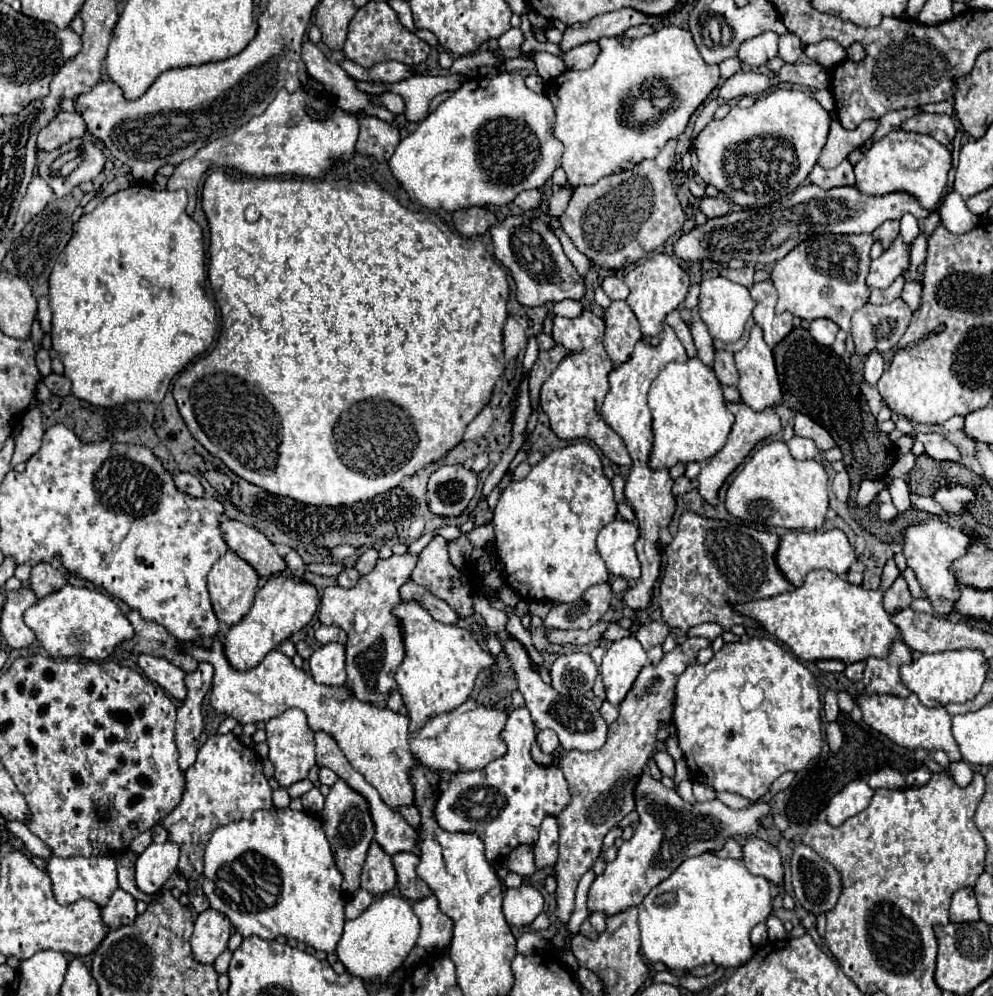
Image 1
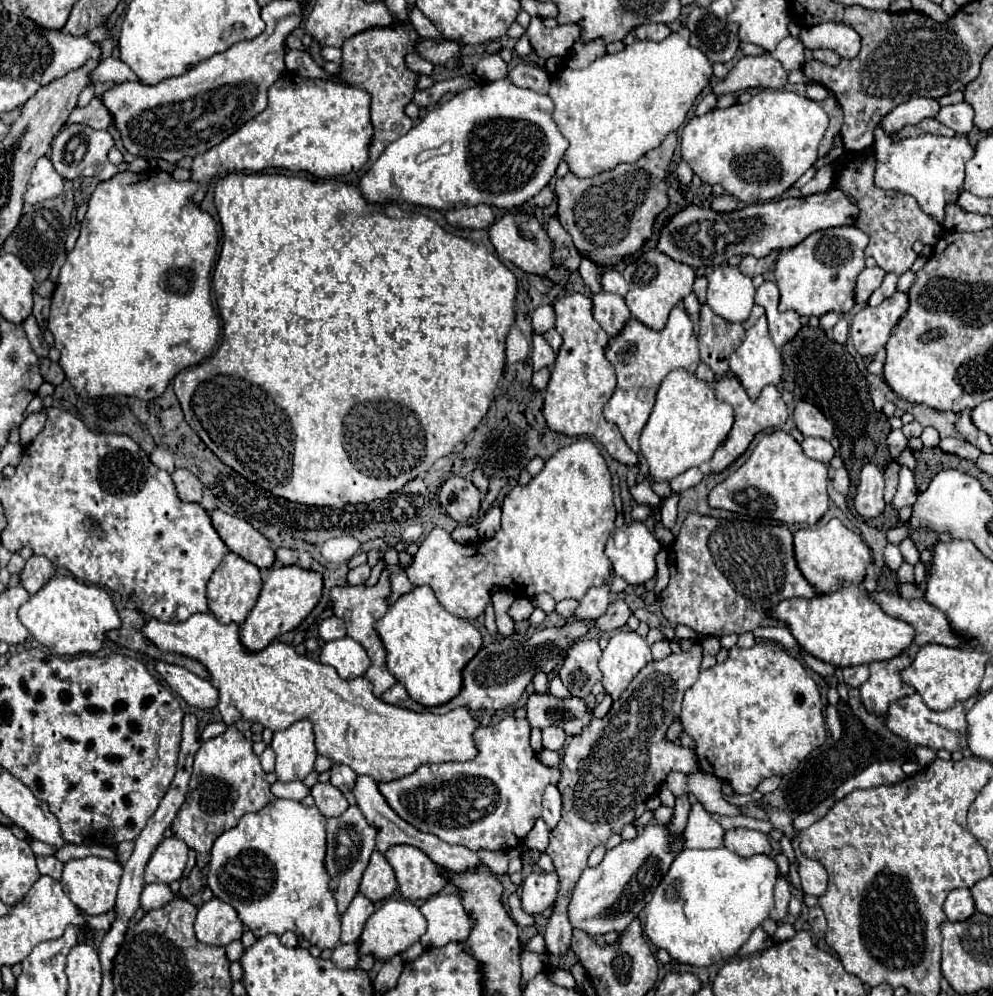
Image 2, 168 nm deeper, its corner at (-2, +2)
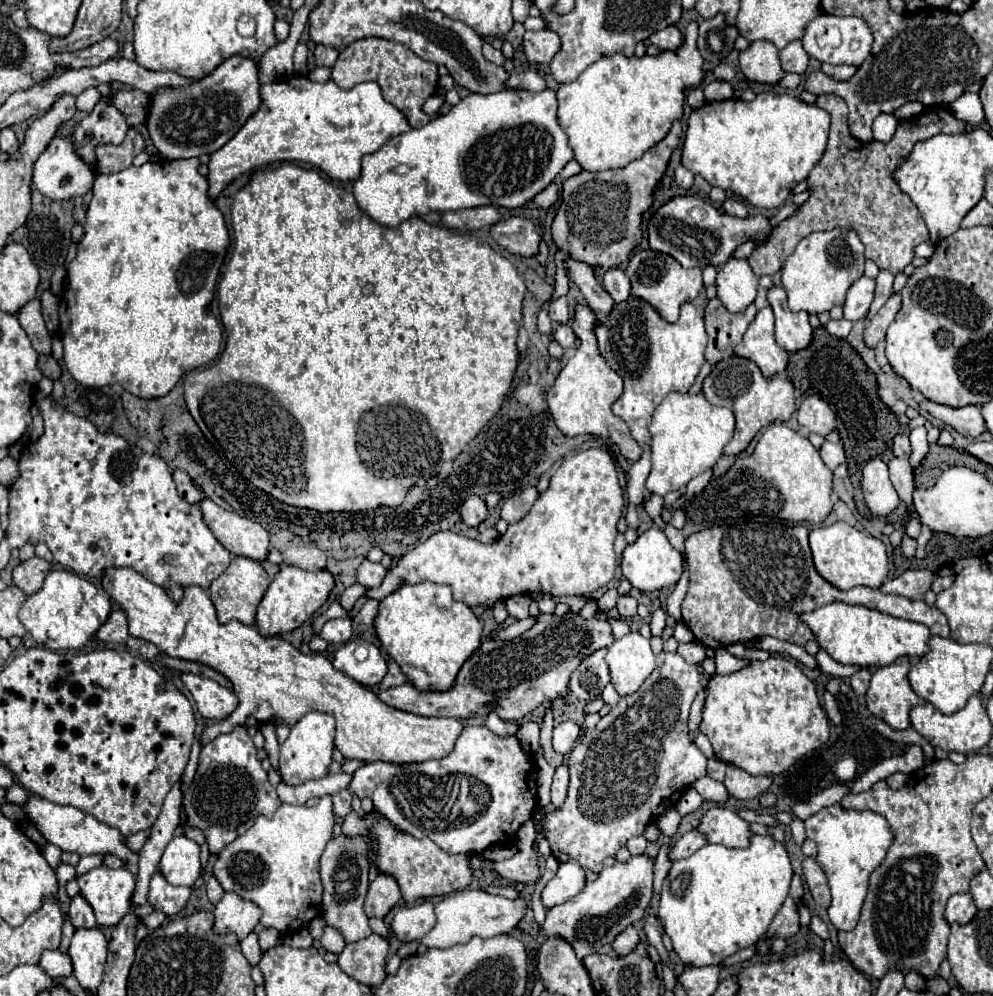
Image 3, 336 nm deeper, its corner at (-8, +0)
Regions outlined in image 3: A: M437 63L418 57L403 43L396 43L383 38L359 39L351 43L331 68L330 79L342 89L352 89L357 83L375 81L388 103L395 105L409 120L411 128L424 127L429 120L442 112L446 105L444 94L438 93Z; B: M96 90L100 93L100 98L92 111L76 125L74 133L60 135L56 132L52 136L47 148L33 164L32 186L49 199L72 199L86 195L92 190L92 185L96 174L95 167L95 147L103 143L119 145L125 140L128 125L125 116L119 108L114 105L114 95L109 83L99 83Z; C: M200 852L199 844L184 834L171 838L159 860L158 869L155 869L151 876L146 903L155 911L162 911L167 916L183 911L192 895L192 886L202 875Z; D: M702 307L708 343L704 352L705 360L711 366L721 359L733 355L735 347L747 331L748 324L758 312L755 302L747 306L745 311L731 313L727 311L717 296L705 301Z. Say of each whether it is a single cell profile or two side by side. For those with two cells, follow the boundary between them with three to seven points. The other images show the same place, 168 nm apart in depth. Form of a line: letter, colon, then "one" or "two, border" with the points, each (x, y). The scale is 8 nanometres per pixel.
A: two, border (437, 92), (420, 107), (431, 118)
B: two, border (73, 133), (73, 143), (77, 153), (93, 170)
C: two, border (158, 868), (172, 884), (191, 887)
D: one

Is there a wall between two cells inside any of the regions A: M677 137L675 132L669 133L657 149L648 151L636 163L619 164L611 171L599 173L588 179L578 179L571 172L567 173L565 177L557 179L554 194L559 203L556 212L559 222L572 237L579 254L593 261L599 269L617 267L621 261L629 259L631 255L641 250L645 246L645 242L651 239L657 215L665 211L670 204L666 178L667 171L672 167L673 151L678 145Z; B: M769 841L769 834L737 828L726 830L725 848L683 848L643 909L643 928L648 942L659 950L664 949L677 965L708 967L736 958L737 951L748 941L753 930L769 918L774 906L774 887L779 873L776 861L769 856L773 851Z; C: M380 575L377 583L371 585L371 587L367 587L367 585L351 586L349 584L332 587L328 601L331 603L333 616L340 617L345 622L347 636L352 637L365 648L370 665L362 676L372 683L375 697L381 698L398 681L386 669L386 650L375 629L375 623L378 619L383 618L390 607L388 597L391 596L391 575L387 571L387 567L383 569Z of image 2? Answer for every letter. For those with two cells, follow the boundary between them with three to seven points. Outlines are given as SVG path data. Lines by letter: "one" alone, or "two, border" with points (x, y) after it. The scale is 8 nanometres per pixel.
A: one
B: two, border (725, 848), (742, 856), (757, 854), (766, 854), (768, 856)
C: one

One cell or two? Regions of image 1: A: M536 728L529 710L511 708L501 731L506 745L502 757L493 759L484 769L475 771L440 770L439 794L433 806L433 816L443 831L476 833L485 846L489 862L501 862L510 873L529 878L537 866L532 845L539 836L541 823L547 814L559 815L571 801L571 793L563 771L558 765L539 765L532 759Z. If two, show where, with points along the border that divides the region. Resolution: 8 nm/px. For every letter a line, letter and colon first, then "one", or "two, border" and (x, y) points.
A: two, border (531, 845), (518, 845), (502, 861)

